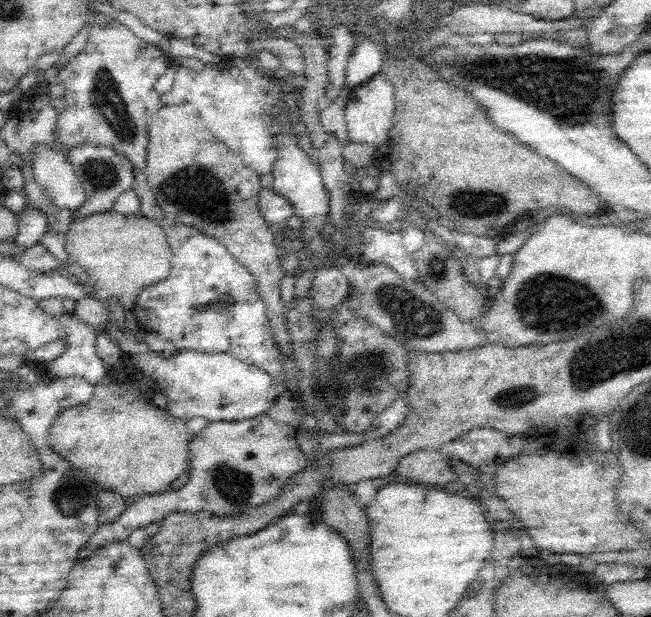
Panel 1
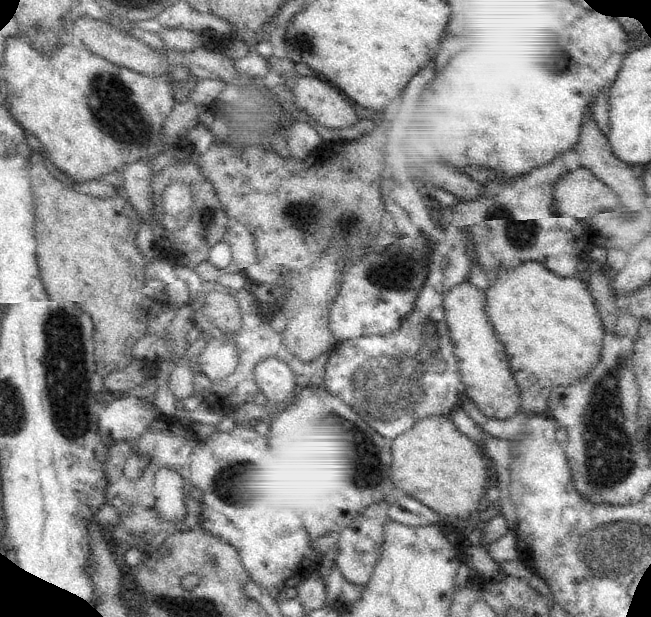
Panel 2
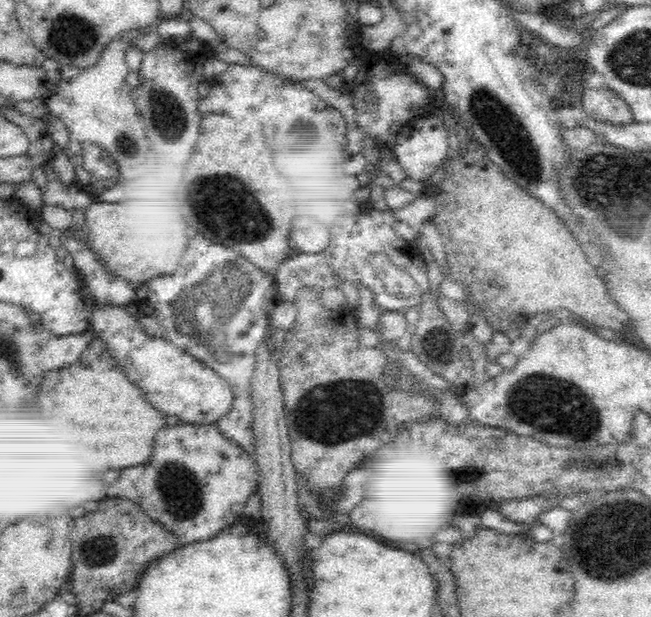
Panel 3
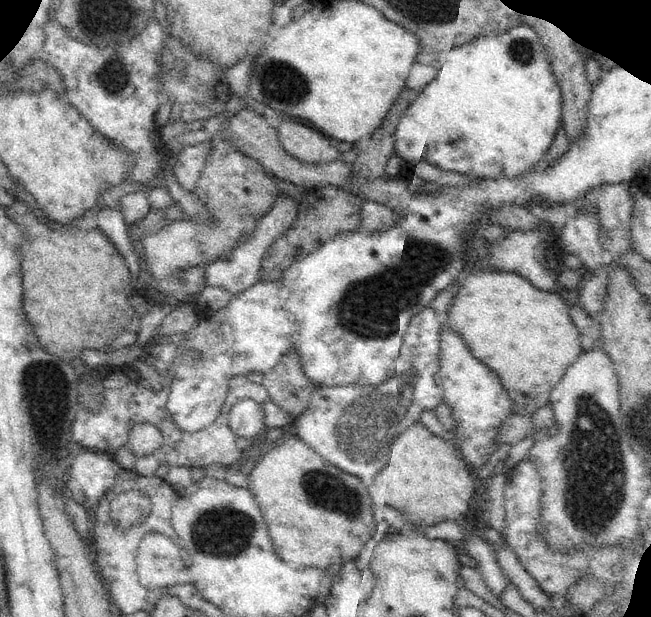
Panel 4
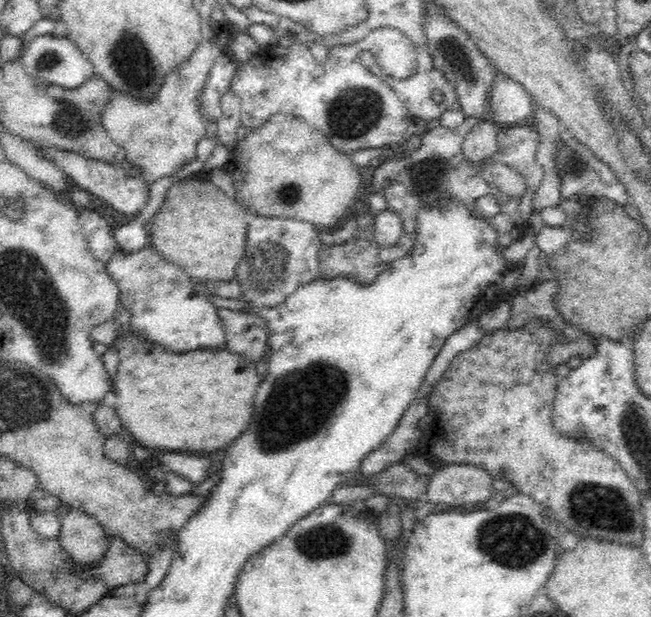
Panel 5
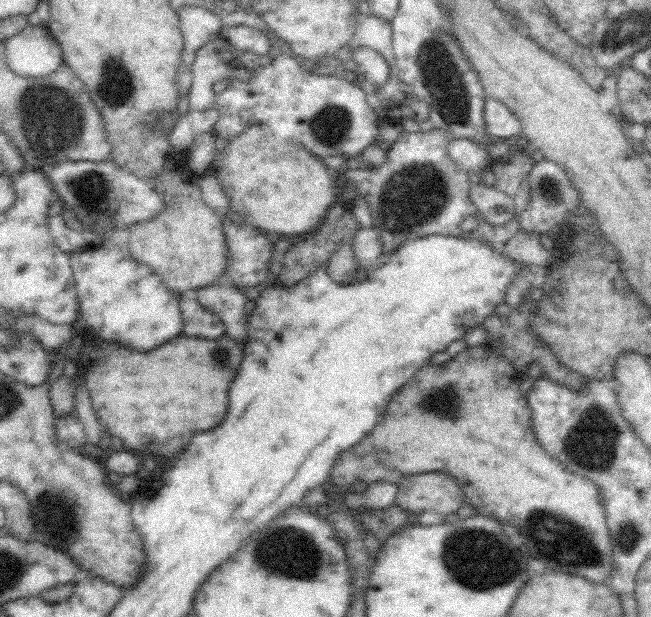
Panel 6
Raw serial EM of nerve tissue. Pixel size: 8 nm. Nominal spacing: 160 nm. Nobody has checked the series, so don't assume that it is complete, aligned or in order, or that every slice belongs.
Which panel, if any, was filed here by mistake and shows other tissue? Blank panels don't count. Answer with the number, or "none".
none

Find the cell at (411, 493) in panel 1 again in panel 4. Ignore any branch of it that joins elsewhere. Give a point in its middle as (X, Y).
(341, 66)

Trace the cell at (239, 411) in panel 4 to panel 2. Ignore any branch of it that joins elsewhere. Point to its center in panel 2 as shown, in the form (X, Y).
(274, 380)

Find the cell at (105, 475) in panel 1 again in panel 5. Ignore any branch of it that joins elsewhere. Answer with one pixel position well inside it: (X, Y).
(200, 401)

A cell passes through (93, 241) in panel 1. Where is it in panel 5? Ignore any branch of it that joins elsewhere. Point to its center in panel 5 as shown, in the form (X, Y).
(202, 230)

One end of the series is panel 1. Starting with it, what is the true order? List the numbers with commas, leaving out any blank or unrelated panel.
1, 3, 2, 4, 5, 6

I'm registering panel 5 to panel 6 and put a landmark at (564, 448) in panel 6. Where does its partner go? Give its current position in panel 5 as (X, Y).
(606, 428)

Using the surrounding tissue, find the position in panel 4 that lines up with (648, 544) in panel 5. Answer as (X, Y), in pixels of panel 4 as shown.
(152, 9)

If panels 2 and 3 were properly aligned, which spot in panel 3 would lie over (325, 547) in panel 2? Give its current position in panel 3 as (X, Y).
(202, 117)

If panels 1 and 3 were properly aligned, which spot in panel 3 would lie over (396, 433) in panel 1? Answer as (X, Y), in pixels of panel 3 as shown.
(349, 478)

